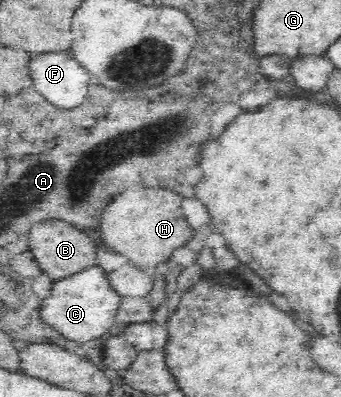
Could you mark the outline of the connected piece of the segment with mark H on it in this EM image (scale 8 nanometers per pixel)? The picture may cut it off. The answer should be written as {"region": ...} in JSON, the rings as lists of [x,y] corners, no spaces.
{"region":[[[124,190],[113,198],[102,214],[102,238],[110,249],[123,254],[140,268],[152,271],[158,264],[167,262],[173,250],[184,246],[198,232],[182,214],[182,196],[172,190]]]}

